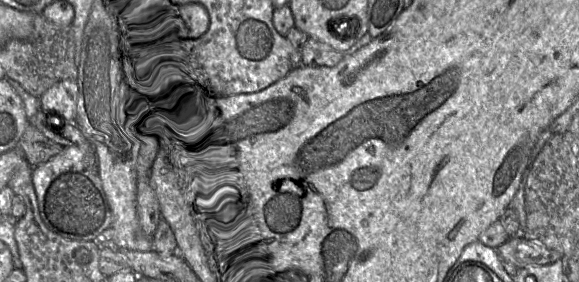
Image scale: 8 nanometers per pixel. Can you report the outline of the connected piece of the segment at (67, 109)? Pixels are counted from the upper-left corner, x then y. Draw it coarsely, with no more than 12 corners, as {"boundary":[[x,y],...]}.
{"boundary":[[56,83],[41,96],[41,109],[76,119],[79,84]]}

